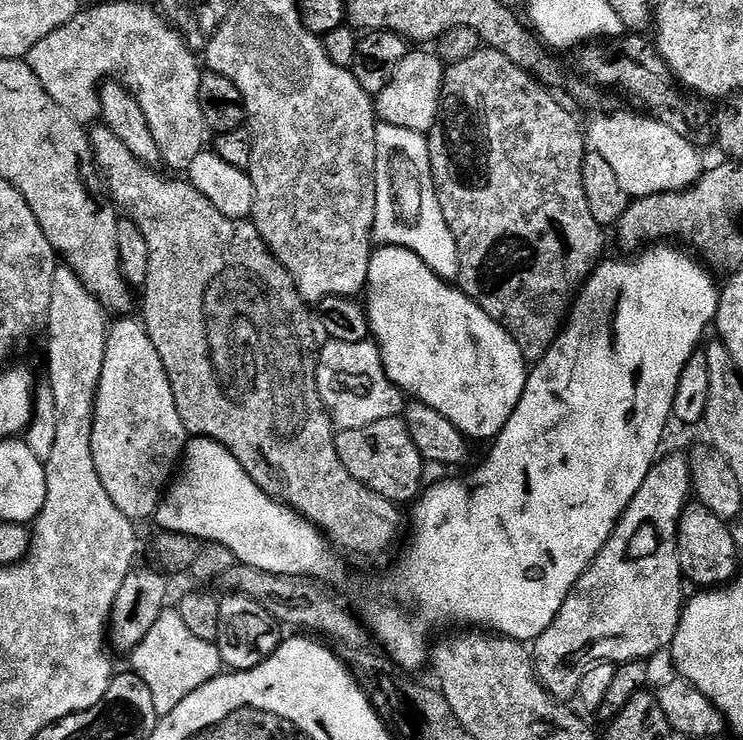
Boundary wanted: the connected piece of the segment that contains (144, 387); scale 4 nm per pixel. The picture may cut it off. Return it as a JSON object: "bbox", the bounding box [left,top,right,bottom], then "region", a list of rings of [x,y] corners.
{"bbox":[92,314,190,522],"region":[[[128,314],[108,330],[106,358],[102,368],[100,390],[96,394],[96,418],[92,423],[92,453],[104,489],[120,510],[134,522],[155,517],[161,499],[181,463],[184,449],[190,439],[184,425],[181,408],[167,366],[146,330],[143,319]]]}

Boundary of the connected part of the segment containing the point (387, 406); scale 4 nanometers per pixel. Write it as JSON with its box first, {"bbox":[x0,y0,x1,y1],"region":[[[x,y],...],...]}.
{"bbox":[318,339,406,430],"region":[[[329,339],[328,345],[318,352],[318,379],[320,397],[331,412],[333,421],[340,430],[359,430],[368,424],[380,425],[382,418],[400,416],[406,408],[406,396],[399,385],[395,384],[384,369],[384,360],[380,357],[380,348],[371,339],[362,342],[342,342]]]}

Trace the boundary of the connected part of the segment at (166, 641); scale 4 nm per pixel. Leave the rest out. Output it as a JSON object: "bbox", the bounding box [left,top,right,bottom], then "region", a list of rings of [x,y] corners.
{"bbox":[130,610,222,718],"region":[[[165,610],[162,618],[154,622],[150,634],[146,634],[146,638],[142,638],[142,642],[131,649],[130,656],[131,671],[141,676],[150,686],[150,692],[154,694],[156,715],[160,718],[168,716],[174,706],[178,706],[190,694],[194,694],[194,690],[222,672],[220,648],[211,640],[198,638],[198,634],[194,634],[190,626],[186,626],[178,610]]]}

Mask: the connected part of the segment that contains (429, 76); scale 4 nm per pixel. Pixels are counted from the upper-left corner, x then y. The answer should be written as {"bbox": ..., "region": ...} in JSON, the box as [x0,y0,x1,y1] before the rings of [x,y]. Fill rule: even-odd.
{"bbox":[375,50,446,133],"region":[[[409,50],[400,65],[387,80],[380,92],[375,93],[376,115],[392,128],[405,128],[415,132],[431,133],[440,115],[440,101],[444,95],[446,65],[435,51],[416,52]]]}

